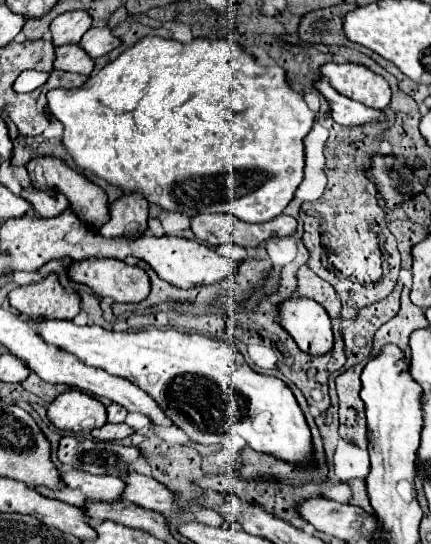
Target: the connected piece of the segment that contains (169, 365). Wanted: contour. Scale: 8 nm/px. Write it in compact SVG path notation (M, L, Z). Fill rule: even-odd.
M36 320L32 324L40 336L44 336L44 340L72 352L76 358L84 360L84 364L102 368L148 392L156 404L160 404L172 424L184 430L192 442L210 444L210 430L216 434L226 434L226 430L232 430L246 440L252 450L272 454L296 466L308 464L308 456L312 454L310 430L292 390L276 376L264 376L250 370L236 346L202 334L186 334L178 330L150 328L140 332L114 332L104 330L102 326L76 326L68 320Z

